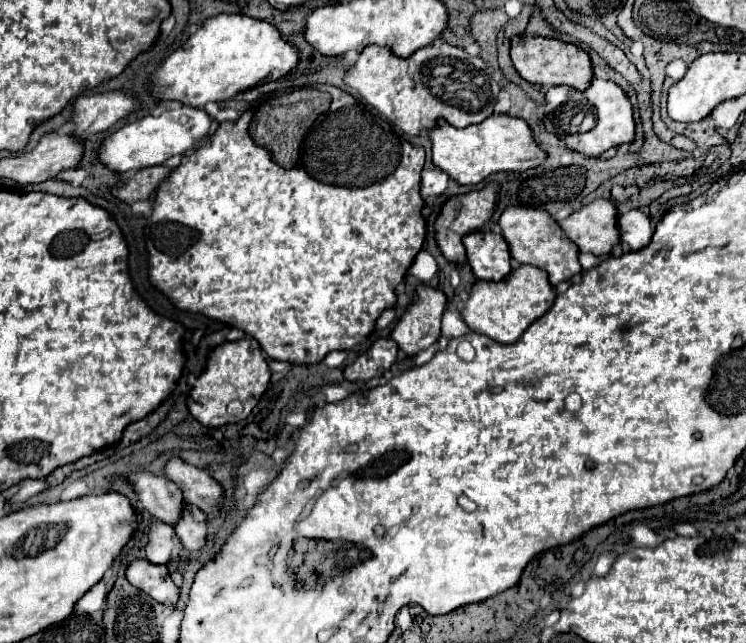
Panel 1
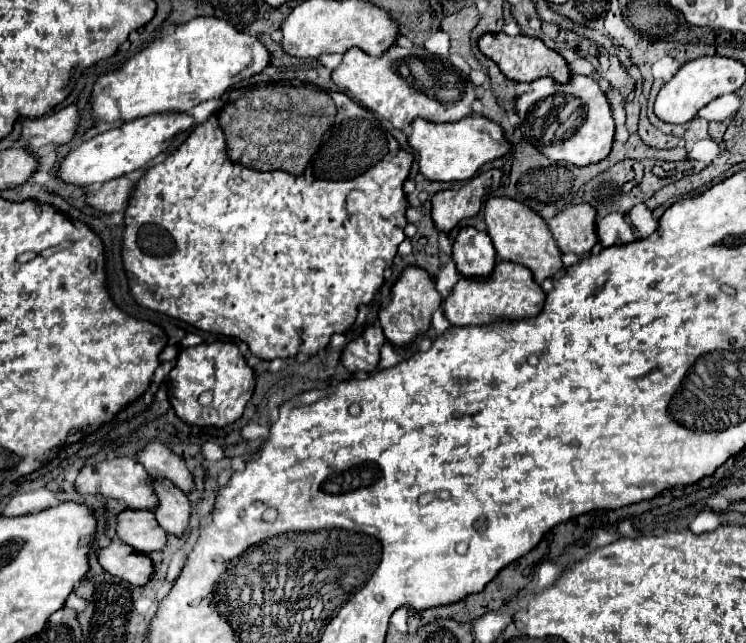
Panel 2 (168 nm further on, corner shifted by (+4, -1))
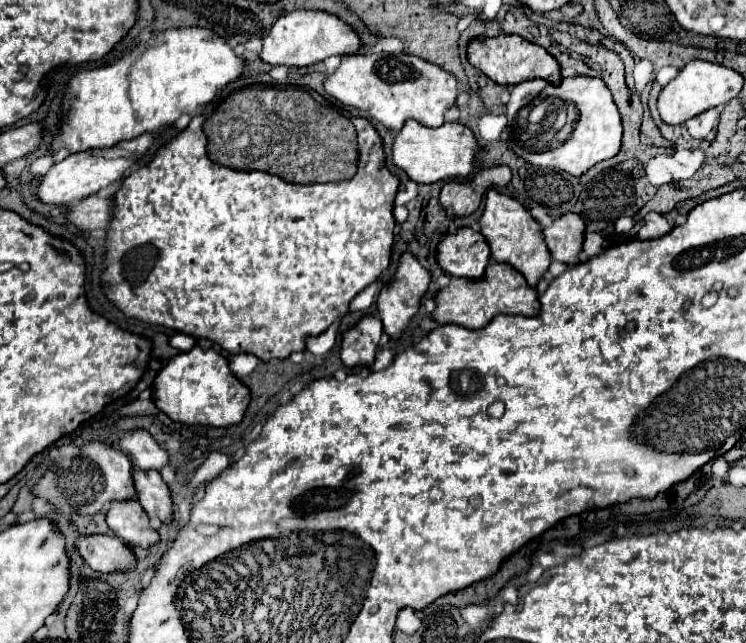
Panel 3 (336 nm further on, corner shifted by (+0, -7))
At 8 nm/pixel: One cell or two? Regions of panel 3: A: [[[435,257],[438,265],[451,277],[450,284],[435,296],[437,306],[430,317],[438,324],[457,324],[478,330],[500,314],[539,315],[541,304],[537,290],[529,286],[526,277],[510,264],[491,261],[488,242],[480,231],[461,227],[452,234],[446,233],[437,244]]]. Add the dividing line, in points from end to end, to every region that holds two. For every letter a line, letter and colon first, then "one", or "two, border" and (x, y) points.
A: two, border (491, 262), (486, 266), (484, 273), (476, 279), (460, 276), (451, 277)

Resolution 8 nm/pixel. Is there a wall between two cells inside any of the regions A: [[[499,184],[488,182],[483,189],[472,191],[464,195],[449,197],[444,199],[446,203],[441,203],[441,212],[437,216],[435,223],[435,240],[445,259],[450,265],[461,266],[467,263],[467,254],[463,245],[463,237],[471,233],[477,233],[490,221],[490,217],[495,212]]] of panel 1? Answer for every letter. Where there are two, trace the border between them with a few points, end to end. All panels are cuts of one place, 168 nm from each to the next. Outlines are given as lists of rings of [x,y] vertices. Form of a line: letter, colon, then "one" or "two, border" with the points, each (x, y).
A: one

